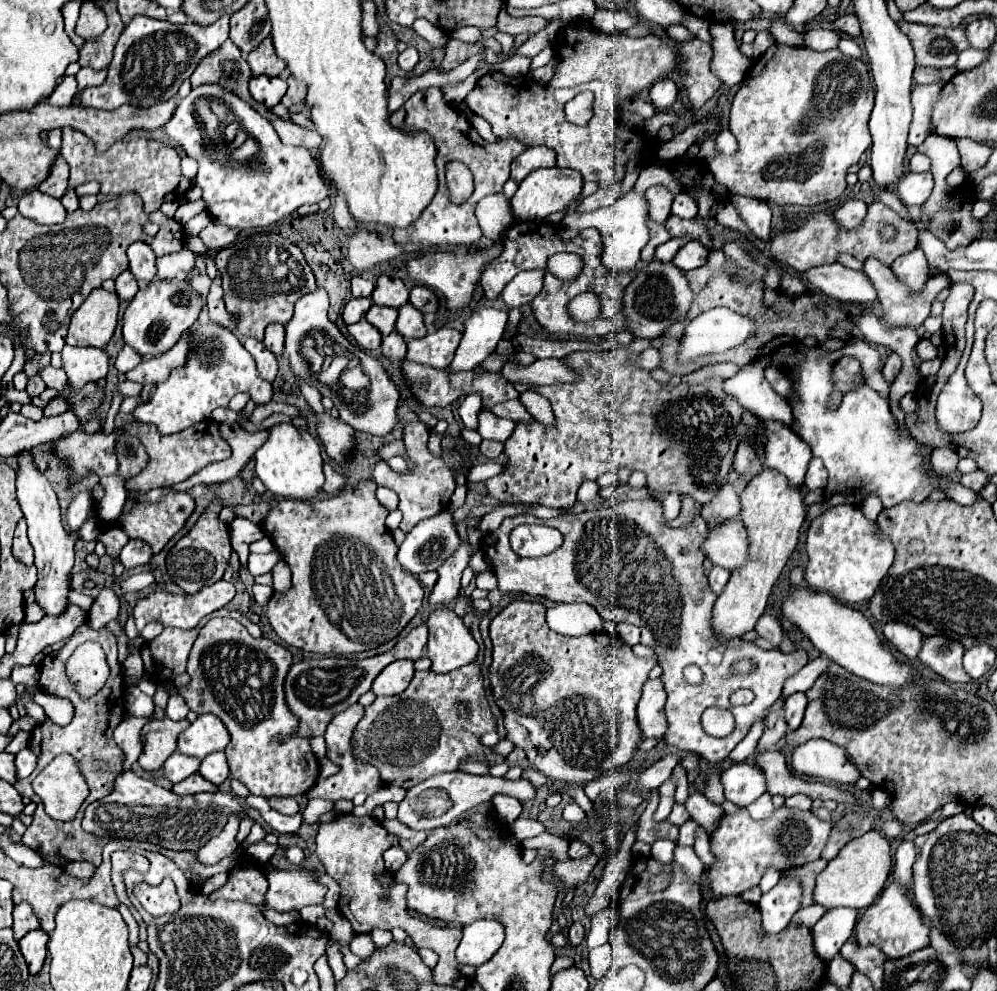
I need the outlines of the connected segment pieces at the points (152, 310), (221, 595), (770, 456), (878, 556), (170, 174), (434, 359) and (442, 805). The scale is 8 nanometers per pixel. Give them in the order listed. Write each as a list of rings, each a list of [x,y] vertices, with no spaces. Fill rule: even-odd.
[[[173,278],[173,280],[151,280],[145,290],[139,290],[135,298],[129,302],[123,314],[123,338],[125,344],[133,346],[141,356],[153,356],[167,352],[181,334],[197,320],[201,312],[201,298],[193,290],[187,278]]]
[[[219,580],[211,586],[205,586],[203,590],[199,590],[197,594],[171,594],[163,588],[157,588],[153,590],[151,594],[143,596],[137,600],[135,608],[133,608],[133,614],[135,614],[135,624],[137,624],[137,630],[143,630],[151,620],[159,620],[163,626],[173,626],[173,628],[183,628],[183,630],[193,630],[201,620],[203,616],[215,612],[215,610],[221,610],[227,602],[231,602],[235,596],[235,586],[227,580]]]
[[[767,420],[765,428],[767,428],[765,466],[785,474],[793,488],[801,488],[811,460],[809,446],[781,422]]]
[[[837,504],[811,520],[807,554],[805,582],[811,590],[831,594],[841,604],[863,604],[879,590],[883,576],[893,564],[895,548],[891,540],[879,532],[877,522],[867,520],[859,506]]]
[[[63,128],[61,154],[65,156],[71,168],[71,178],[69,178],[71,188],[95,180],[101,186],[101,194],[119,196],[127,192],[137,192],[143,198],[143,210],[147,214],[159,210],[161,204],[167,200],[173,198],[179,200],[181,196],[185,196],[189,188],[195,186],[193,180],[183,178],[181,174],[179,152],[173,146],[159,140],[149,140],[149,138],[133,138],[129,142],[121,140],[115,142],[107,152],[99,152],[91,142],[91,138],[87,138],[83,132],[75,128]]]
[[[443,326],[423,338],[407,342],[407,360],[433,368],[447,368],[459,346],[461,332]]]
[[[445,772],[445,774],[435,774],[423,780],[421,784],[413,786],[411,790],[407,790],[405,800],[399,804],[397,820],[409,826],[411,830],[431,832],[439,826],[449,826],[457,816],[463,816],[467,810],[471,810],[477,804],[489,802],[499,792],[509,794],[517,800],[531,800],[535,796],[535,788],[527,780],[505,780],[505,778],[493,778],[493,776],[473,776],[465,772]]]

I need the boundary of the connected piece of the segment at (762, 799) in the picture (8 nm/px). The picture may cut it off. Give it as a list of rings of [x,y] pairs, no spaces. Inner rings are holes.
[[[761,794],[755,802],[751,802],[749,806],[747,806],[747,810],[749,810],[749,814],[751,814],[751,818],[755,818],[755,820],[759,820],[759,818],[769,818],[771,814],[773,814],[773,802],[771,802],[771,794]]]

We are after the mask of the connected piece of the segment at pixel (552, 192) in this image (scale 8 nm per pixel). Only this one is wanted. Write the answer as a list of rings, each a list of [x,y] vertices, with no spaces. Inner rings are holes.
[[[539,168],[533,170],[521,184],[519,190],[515,192],[515,196],[511,198],[513,204],[513,212],[515,218],[519,220],[543,220],[553,212],[573,212],[577,208],[579,202],[575,202],[575,196],[581,192],[583,186],[583,178],[577,170],[569,170],[569,168]]]

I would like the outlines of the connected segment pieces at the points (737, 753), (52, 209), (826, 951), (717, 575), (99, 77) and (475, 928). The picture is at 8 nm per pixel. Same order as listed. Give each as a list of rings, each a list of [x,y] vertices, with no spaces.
[[[759,720],[748,732],[747,736],[731,751],[729,759],[734,763],[745,761],[750,755],[754,754],[757,742],[763,734],[765,720]]]
[[[31,190],[27,192],[21,200],[19,200],[19,212],[31,220],[43,222],[43,224],[57,224],[63,222],[67,212],[61,204],[61,200],[47,196],[39,190]]]
[[[835,908],[829,910],[813,928],[813,946],[823,960],[831,960],[841,946],[851,938],[857,920],[857,910]]]
[[[713,566],[711,574],[709,574],[709,586],[711,586],[711,590],[715,594],[721,594],[721,590],[727,584],[727,580],[729,580],[729,572],[723,570],[723,568],[719,568],[719,566]]]
[[[81,68],[77,74],[75,74],[75,80],[77,80],[77,92],[81,92],[85,86],[101,86],[107,78],[107,70],[101,70],[101,72],[95,72],[91,68]]]
[[[479,920],[463,928],[463,938],[455,950],[459,964],[481,966],[485,964],[503,944],[505,930],[495,920]]]

